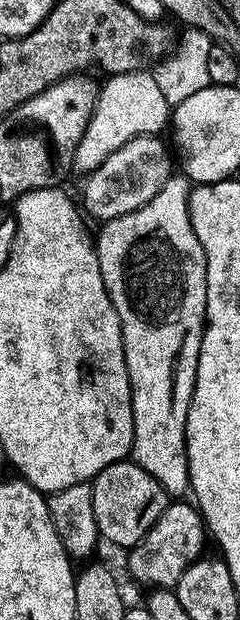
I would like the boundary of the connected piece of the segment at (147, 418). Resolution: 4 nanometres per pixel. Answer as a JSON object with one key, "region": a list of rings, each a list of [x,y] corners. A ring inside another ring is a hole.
{"region":[[[172,176],[163,188],[143,207],[129,212],[111,221],[104,221],[101,228],[103,231],[97,234],[97,249],[99,251],[99,267],[101,276],[105,280],[105,288],[117,308],[117,316],[121,320],[123,329],[123,351],[127,361],[127,371],[131,381],[131,403],[133,404],[133,444],[129,455],[130,461],[137,463],[165,492],[175,500],[182,499],[188,493],[191,485],[189,476],[189,464],[187,463],[187,413],[191,407],[191,397],[195,387],[195,373],[197,372],[197,360],[199,349],[203,339],[203,328],[207,316],[207,261],[205,252],[201,248],[201,240],[197,240],[197,232],[193,232],[193,224],[189,220],[189,196],[193,186],[183,176]]]}

